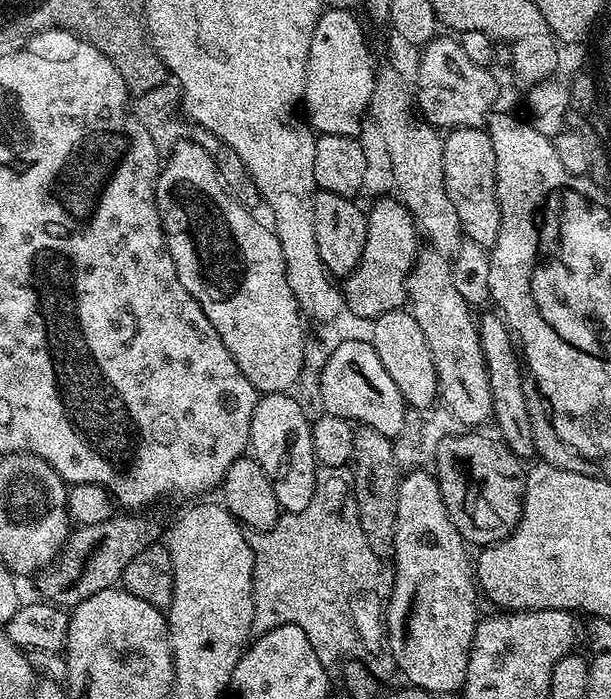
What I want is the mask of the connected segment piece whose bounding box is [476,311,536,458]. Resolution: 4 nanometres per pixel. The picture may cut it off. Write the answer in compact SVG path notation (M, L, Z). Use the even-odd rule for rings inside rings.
M495 311L492 312L486 313L484 317L481 315L476 326L480 335L486 374L490 382L492 420L500 431L497 433L505 446L515 456L527 458L532 452L532 439L535 438L536 432L532 429L532 416L528 413L528 396L524 393L525 373L522 371L522 356L518 351L514 333L504 321L504 317ZM520 368L522 373L520 373Z

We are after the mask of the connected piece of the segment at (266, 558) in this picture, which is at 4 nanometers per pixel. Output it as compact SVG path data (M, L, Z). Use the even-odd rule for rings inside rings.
M317 487L306 510L284 512L269 532L252 532L248 536L254 554L252 630L256 636L261 636L283 624L293 624L306 630L314 654L318 654L324 665L333 666L349 656L373 677L381 678L397 671L386 635L386 609L392 597L394 568L385 557L374 554L370 542L366 542L357 513L353 505L352 508L348 505L349 493L345 489L344 492L340 488Z

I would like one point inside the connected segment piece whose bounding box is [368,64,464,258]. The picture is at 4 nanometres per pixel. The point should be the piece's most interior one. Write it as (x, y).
(415, 149)

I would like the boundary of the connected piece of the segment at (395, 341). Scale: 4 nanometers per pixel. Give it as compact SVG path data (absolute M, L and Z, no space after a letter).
M395 308L386 314L377 316L371 321L370 339L374 350L378 350L378 359L382 366L386 366L390 378L394 378L398 390L402 394L405 405L412 410L428 410L438 400L440 383L438 374L434 370L434 358L430 358L430 346L426 346L426 338L418 322L414 322L411 311L404 308Z

